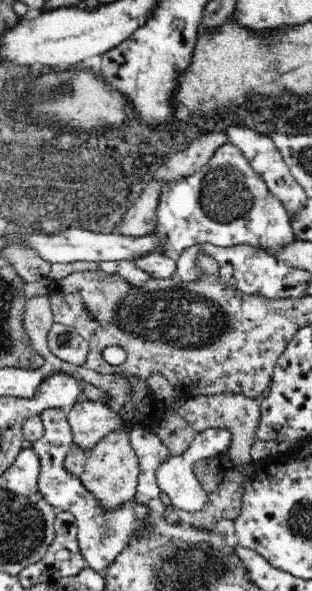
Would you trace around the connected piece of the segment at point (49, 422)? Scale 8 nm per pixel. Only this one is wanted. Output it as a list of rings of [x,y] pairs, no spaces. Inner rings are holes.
[[[48,408],[39,415],[45,428],[45,434],[34,444],[29,444],[36,456],[39,457],[40,471],[37,484],[39,492],[51,506],[58,511],[74,514],[78,526],[77,540],[83,558],[95,572],[105,575],[112,559],[119,552],[123,552],[123,548],[129,544],[131,534],[141,534],[141,530],[145,528],[143,522],[149,516],[147,513],[149,507],[130,500],[115,512],[102,512],[98,508],[96,500],[88,494],[87,489],[83,488],[79,477],[65,469],[65,457],[74,443],[72,428],[68,423],[66,413],[65,409]]]

